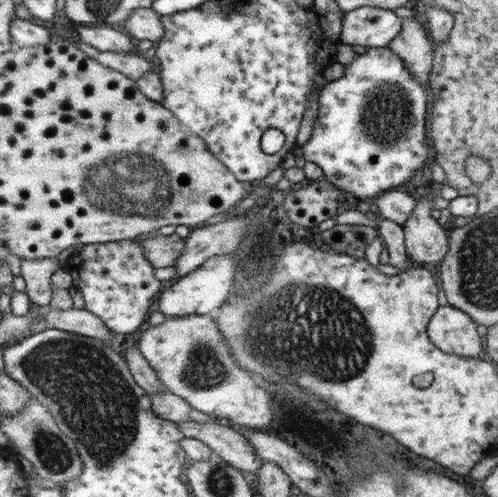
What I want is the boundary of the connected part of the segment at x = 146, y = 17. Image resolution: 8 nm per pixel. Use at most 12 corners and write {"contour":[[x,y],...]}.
{"contour":[[134,10],[124,28],[137,40],[161,41],[162,16]]}

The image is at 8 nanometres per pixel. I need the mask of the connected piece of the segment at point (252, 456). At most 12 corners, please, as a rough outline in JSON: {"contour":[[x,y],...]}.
{"contour":[[179,422],[224,462],[259,481],[265,462],[251,442],[221,422]]}

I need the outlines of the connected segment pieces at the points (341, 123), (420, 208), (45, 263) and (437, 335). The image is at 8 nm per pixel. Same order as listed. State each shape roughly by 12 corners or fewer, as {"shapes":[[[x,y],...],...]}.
{"shapes":[[[386,46],[318,88],[303,158],[355,198],[429,162],[425,89]],[[419,201],[401,225],[413,265],[437,262],[448,251],[447,227]],[[57,257],[21,260],[19,281],[34,305],[49,308]],[[439,306],[426,326],[447,354],[480,357],[475,324],[457,307]]]}

